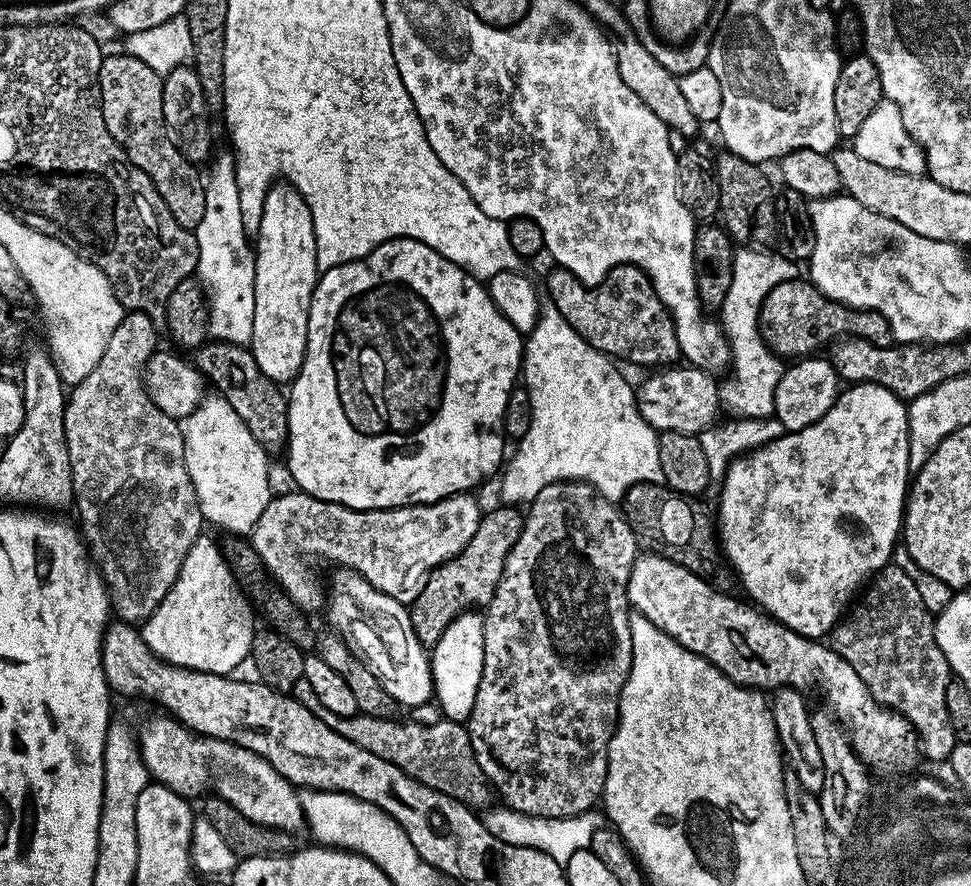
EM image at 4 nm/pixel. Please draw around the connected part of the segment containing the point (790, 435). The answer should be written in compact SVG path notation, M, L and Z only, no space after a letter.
M854 384L837 395L836 401L810 426L797 432L785 431L782 438L755 448L732 461L728 471L722 477L724 489L720 492L720 528L718 524L718 539L725 560L728 561L733 573L744 583L744 588L753 596L751 599L767 615L779 620L799 636L809 638L824 638L841 623L848 599L855 594L856 588L863 589L866 582L871 581L876 573L882 571L893 559L892 547L897 546L898 537L902 532L904 505L910 491L910 469L908 466L908 404L890 390L877 384Z

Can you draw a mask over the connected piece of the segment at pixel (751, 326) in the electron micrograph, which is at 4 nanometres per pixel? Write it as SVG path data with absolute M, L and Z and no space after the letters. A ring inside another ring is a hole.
M744 246L734 258L734 274L730 278L730 290L726 290L718 309L718 323L732 351L730 373L736 380L720 384L720 399L723 407L733 408L737 417L768 418L774 413L774 390L782 378L786 364L775 352L766 350L760 337L760 311L762 302L778 282L797 279L797 261L787 260L772 250L761 250L756 246Z

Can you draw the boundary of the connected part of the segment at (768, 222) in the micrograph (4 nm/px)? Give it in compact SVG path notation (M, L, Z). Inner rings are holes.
M721 151L720 157L715 157L714 167L716 181L720 187L720 210L723 227L728 229L728 235L737 245L749 243L748 231L752 228L751 243L756 246L768 246L777 239L778 225L776 223L776 201L772 184L768 181L765 169L759 164L752 164L746 158L738 158L733 152Z

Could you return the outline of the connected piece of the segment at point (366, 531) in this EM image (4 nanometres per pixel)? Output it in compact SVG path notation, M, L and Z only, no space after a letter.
M291 490L277 495L262 510L262 518L252 527L250 543L252 549L260 555L260 563L273 576L271 579L297 605L304 606L308 600L308 588L300 584L304 576L304 568L300 565L300 552L308 556L321 556L324 560L333 560L333 565L350 568L370 586L382 590L382 594L390 594L400 604L410 606L418 594L422 594L424 579L442 562L457 556L474 538L474 530L478 530L478 522L482 515L482 507L475 500L472 492L459 492L457 496L447 496L433 504L409 504L407 508L379 508L363 512L347 508L334 502L326 502L314 498L299 490Z

